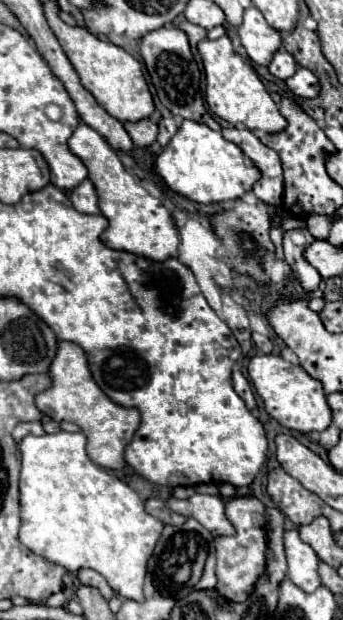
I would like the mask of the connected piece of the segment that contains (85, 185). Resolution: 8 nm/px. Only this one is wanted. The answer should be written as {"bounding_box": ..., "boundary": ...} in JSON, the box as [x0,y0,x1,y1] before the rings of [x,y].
{"bounding_box":[69,178,99,214],"boundary":[[[87,178],[83,180],[71,194],[69,194],[75,210],[85,212],[85,214],[99,214],[99,200],[93,182]]]}

